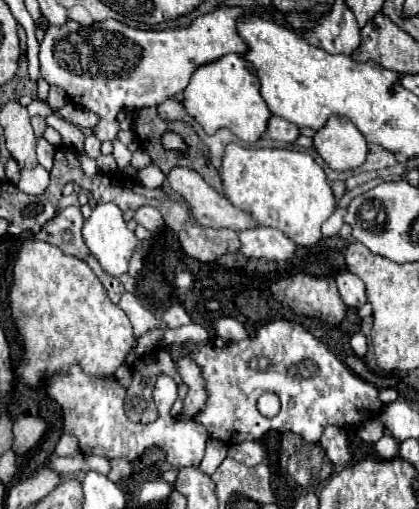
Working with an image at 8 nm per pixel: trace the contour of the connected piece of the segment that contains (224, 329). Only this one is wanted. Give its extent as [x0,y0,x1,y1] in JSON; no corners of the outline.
[214,317,248,343]

